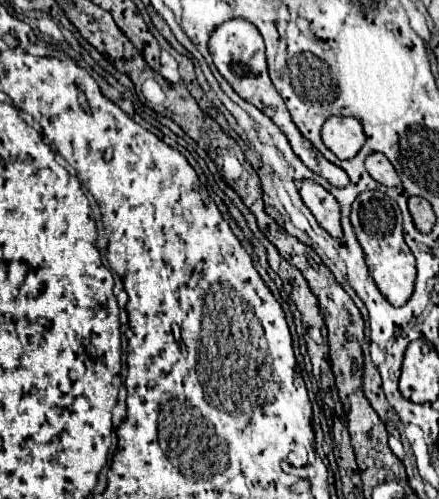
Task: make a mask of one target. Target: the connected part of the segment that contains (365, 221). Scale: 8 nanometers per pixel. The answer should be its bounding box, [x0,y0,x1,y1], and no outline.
[351,191,415,307]

